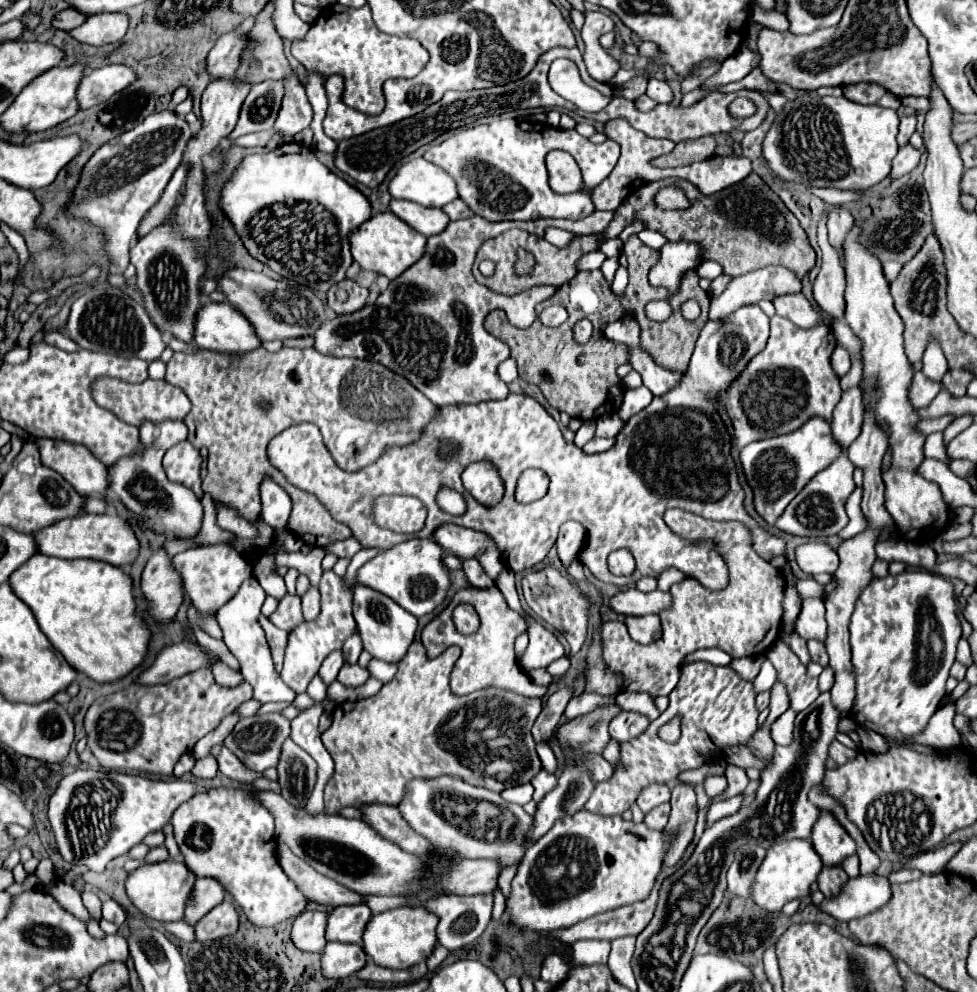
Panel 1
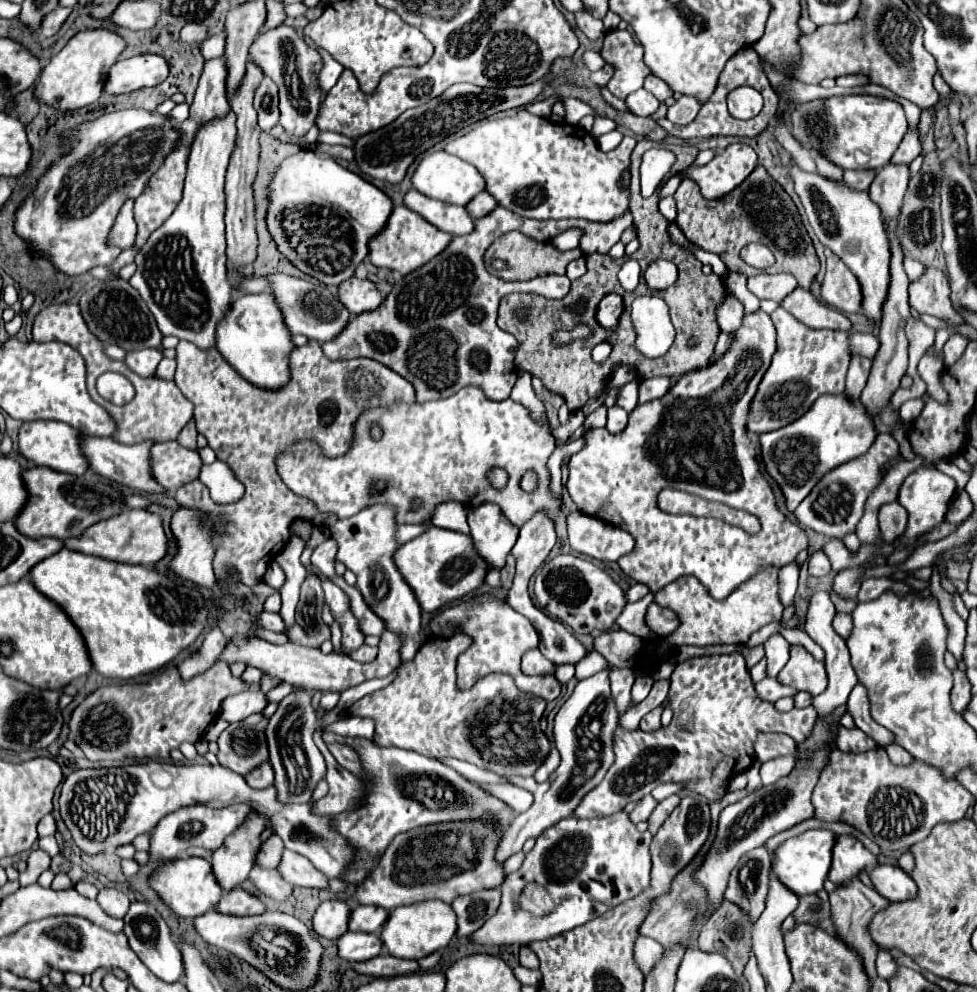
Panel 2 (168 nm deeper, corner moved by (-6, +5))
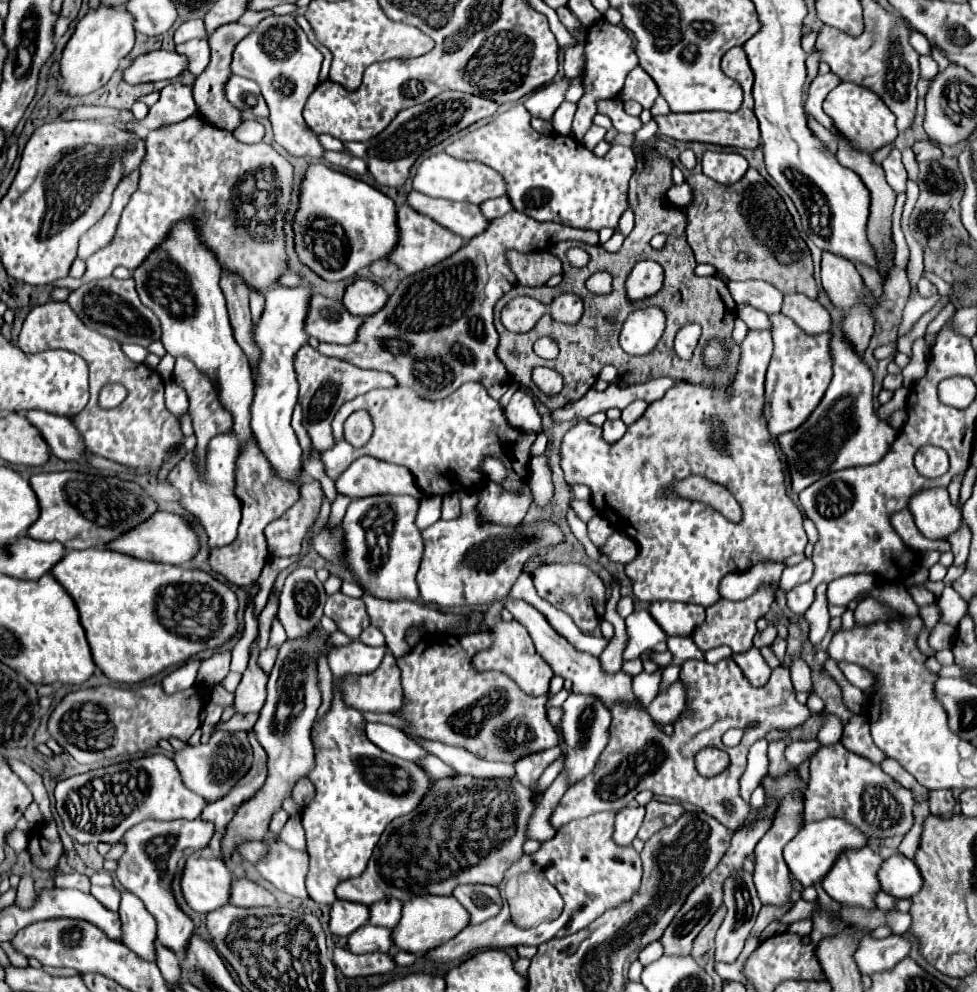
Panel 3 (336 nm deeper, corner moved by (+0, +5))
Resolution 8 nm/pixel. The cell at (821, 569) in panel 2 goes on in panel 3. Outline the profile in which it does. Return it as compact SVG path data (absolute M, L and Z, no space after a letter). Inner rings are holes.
M804 559L798 565L786 567L784 573L782 573L782 579L780 579L780 589L786 591L786 593L792 591L796 585L806 583L812 577L812 571L814 571L814 565L812 565L810 559Z

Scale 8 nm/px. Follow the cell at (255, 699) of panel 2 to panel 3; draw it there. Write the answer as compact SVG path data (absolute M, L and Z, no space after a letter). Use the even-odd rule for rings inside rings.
M208 703L202 711L202 723L218 723L220 721L220 715L222 715L222 707L220 705L214 705L214 703Z

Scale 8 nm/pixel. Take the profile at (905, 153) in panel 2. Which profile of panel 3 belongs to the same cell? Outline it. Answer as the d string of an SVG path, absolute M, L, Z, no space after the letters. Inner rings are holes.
M892 149L892 153L882 161L882 167L886 171L886 181L896 193L906 193L906 169L902 165L902 155L898 149Z

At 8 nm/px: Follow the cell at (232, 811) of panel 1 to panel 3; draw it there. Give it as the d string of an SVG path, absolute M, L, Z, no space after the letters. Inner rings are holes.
M202 819L186 821L144 821L124 833L120 843L124 845L124 853L118 859L116 877L122 887L142 899L146 909L154 915L158 923L158 941L172 949L178 955L184 955L184 947L194 931L194 921L178 907L172 893L172 875L178 869L178 861L182 857L190 857L212 839L214 827L212 823L204 823Z

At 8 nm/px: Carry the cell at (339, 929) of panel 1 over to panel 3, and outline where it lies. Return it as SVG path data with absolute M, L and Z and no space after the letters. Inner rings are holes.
M382 899L380 903L370 905L370 921L380 927L396 927L402 917L402 901L398 899Z

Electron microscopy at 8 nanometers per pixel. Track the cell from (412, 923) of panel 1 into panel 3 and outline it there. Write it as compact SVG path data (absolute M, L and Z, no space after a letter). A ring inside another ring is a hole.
M424 895L424 897L416 897L416 899L410 899L404 903L402 919L392 929L392 937L394 937L394 945L398 949L416 953L416 955L424 955L426 951L456 937L464 927L468 927L468 923L470 923L470 913L452 895L450 897Z

